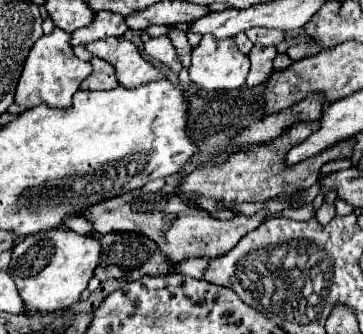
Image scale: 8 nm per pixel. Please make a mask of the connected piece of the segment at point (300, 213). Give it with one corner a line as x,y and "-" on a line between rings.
309,204
309,206
303,206
301,210
285,210
285,212
277,214
277,216
283,216
283,218
295,218
295,220
309,220
309,218
313,218
315,214
313,214
313,206

